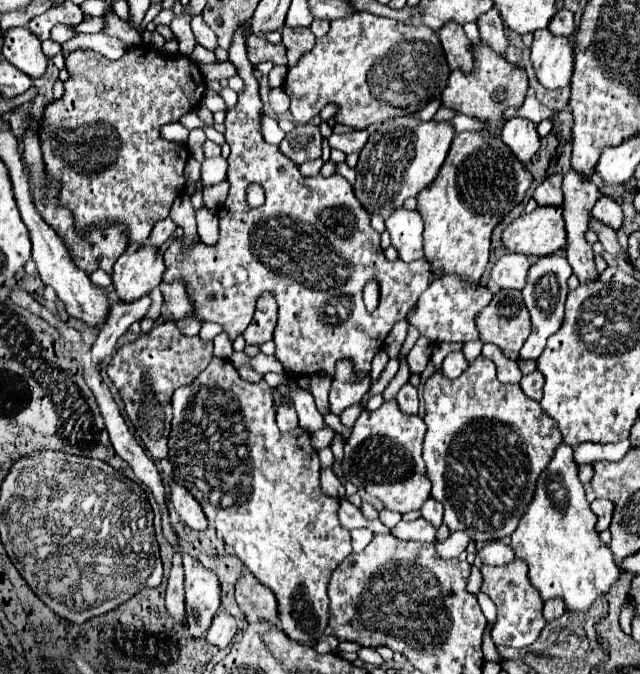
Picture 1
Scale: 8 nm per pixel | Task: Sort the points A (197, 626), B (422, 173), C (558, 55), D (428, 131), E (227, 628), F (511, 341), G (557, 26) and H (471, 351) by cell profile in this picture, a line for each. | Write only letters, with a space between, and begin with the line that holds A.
A
B D
C
E
F
G
H

